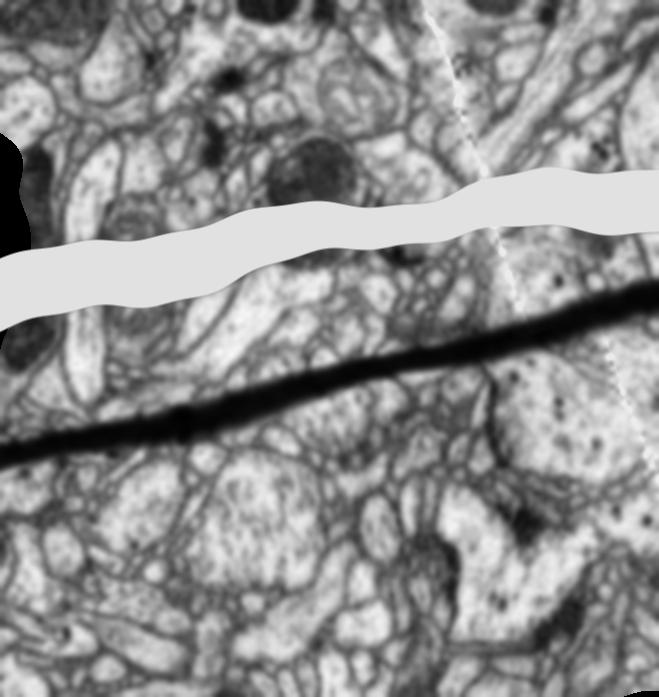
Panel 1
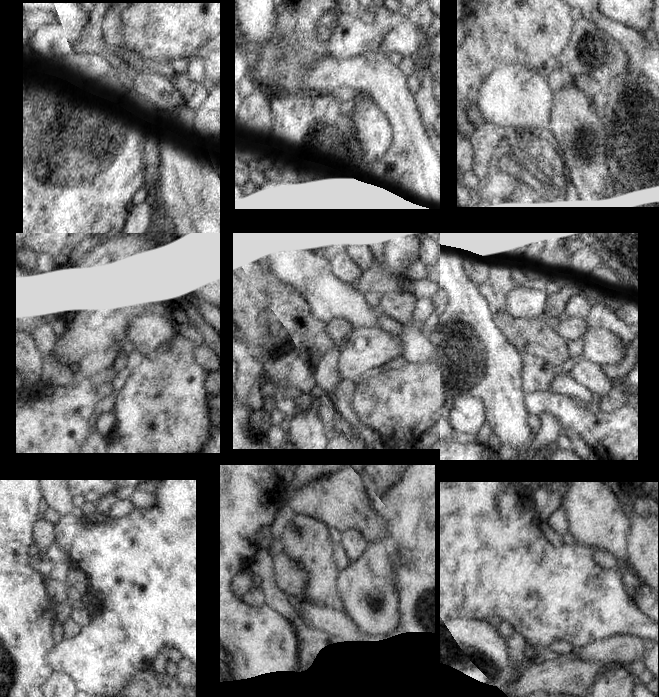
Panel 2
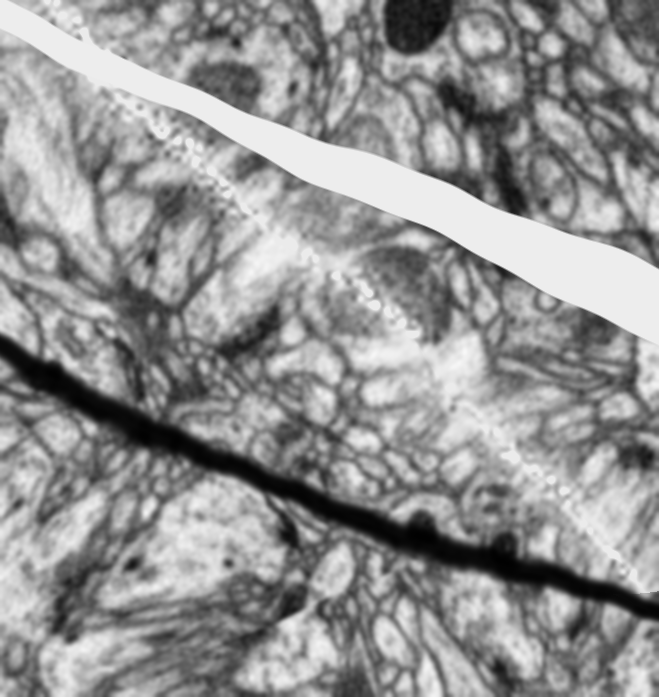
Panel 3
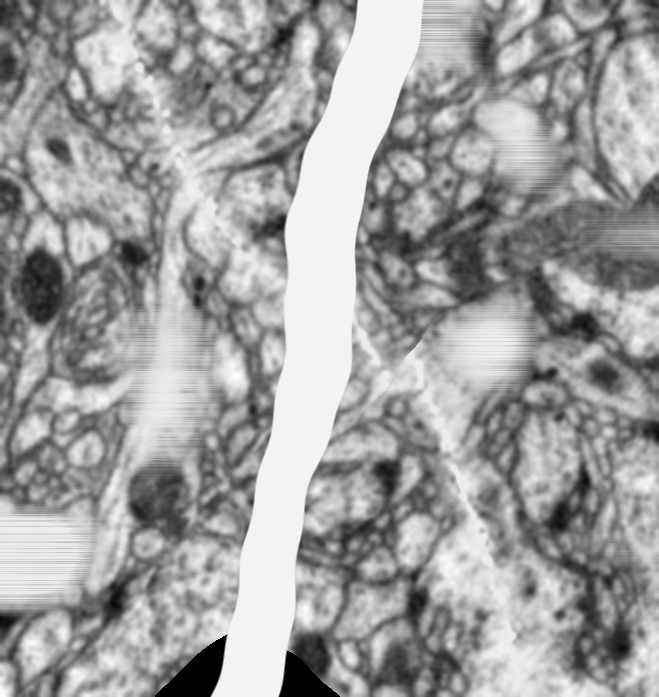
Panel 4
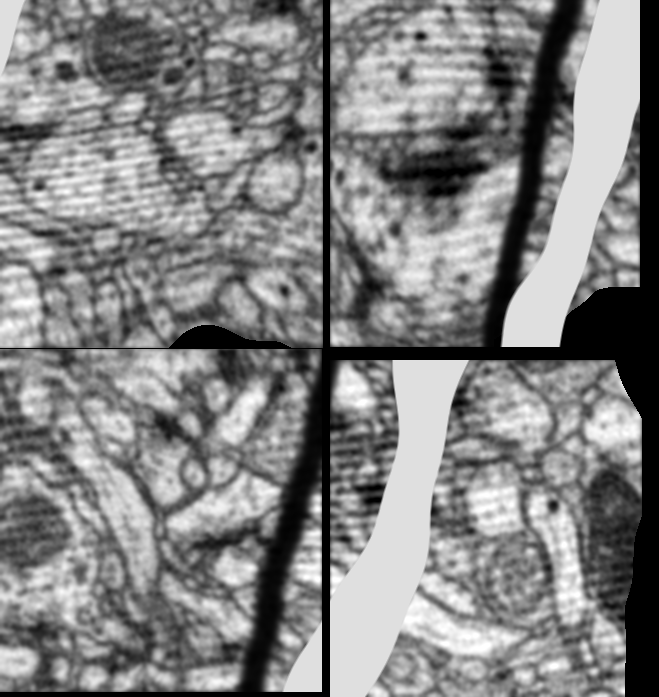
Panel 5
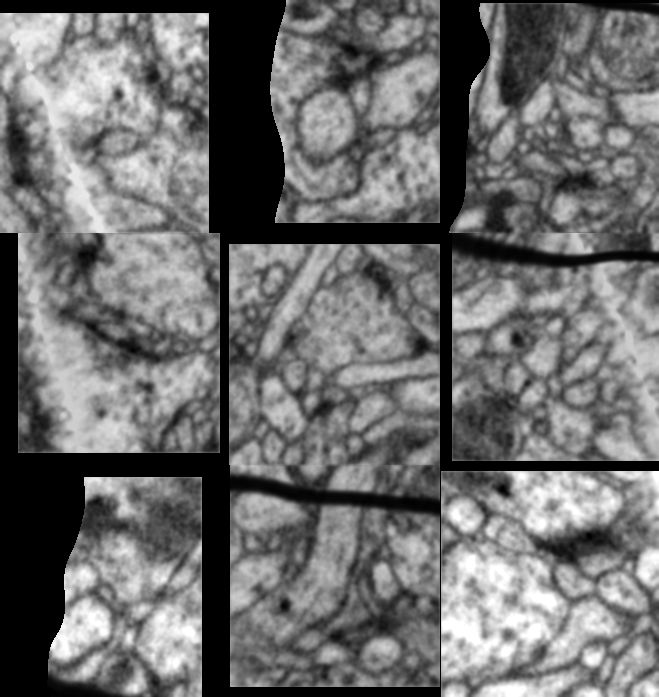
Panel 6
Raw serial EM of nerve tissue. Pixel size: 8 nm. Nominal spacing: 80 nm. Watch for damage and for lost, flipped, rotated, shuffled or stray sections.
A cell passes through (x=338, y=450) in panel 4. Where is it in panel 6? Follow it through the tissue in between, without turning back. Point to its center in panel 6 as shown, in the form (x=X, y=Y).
(x=616, y=443)

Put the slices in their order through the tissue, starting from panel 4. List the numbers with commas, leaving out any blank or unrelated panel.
4, 2, 6, 5, 1, 3

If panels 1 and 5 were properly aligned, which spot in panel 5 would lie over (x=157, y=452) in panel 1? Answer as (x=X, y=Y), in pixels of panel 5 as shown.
(x=183, y=93)

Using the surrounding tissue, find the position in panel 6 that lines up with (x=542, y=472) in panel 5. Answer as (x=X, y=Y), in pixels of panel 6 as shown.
(x=152, y=682)

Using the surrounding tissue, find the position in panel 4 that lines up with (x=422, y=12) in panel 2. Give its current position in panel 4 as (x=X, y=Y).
(x=145, y=142)

